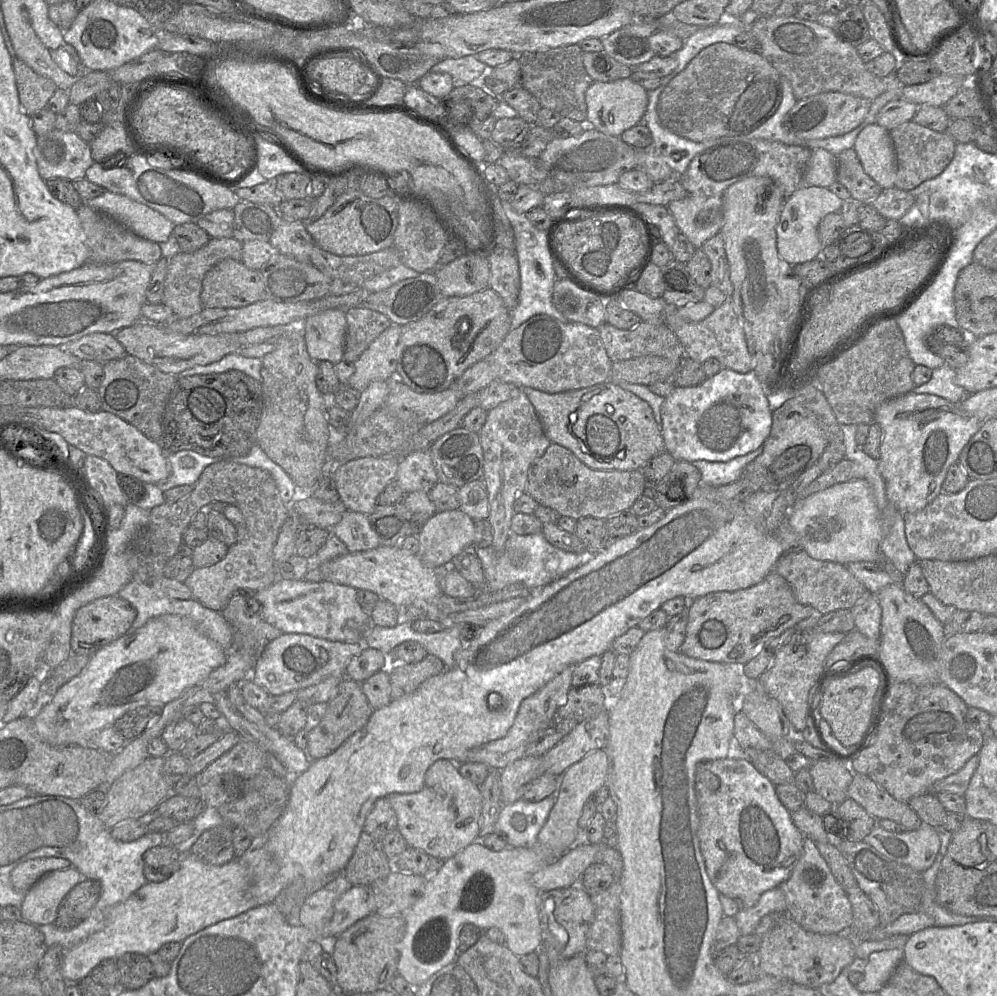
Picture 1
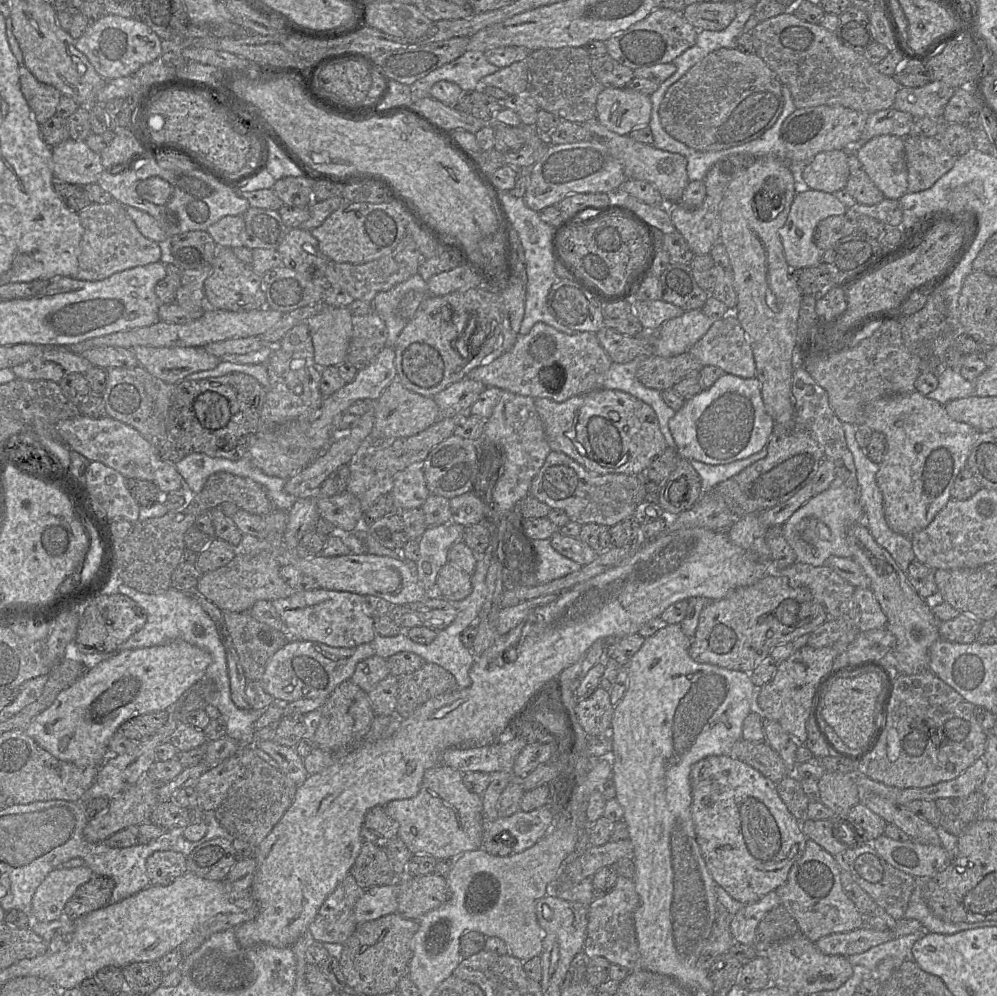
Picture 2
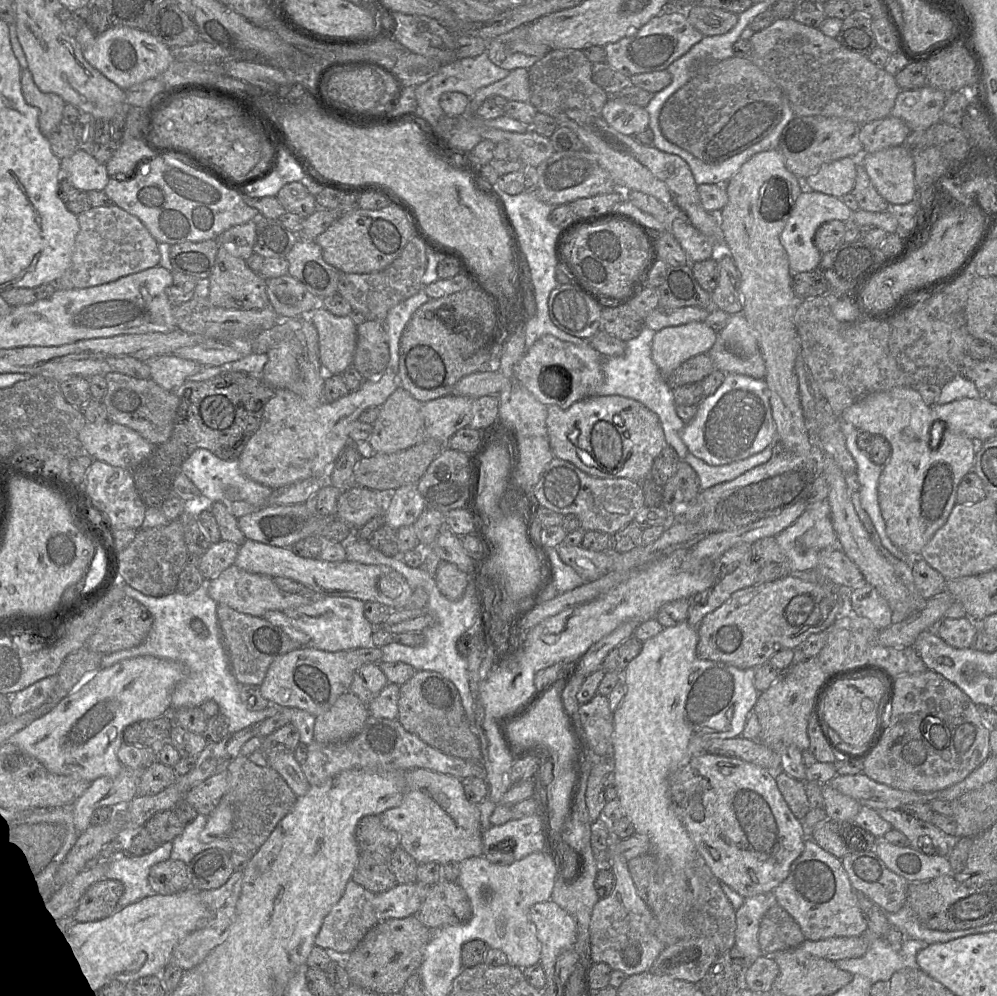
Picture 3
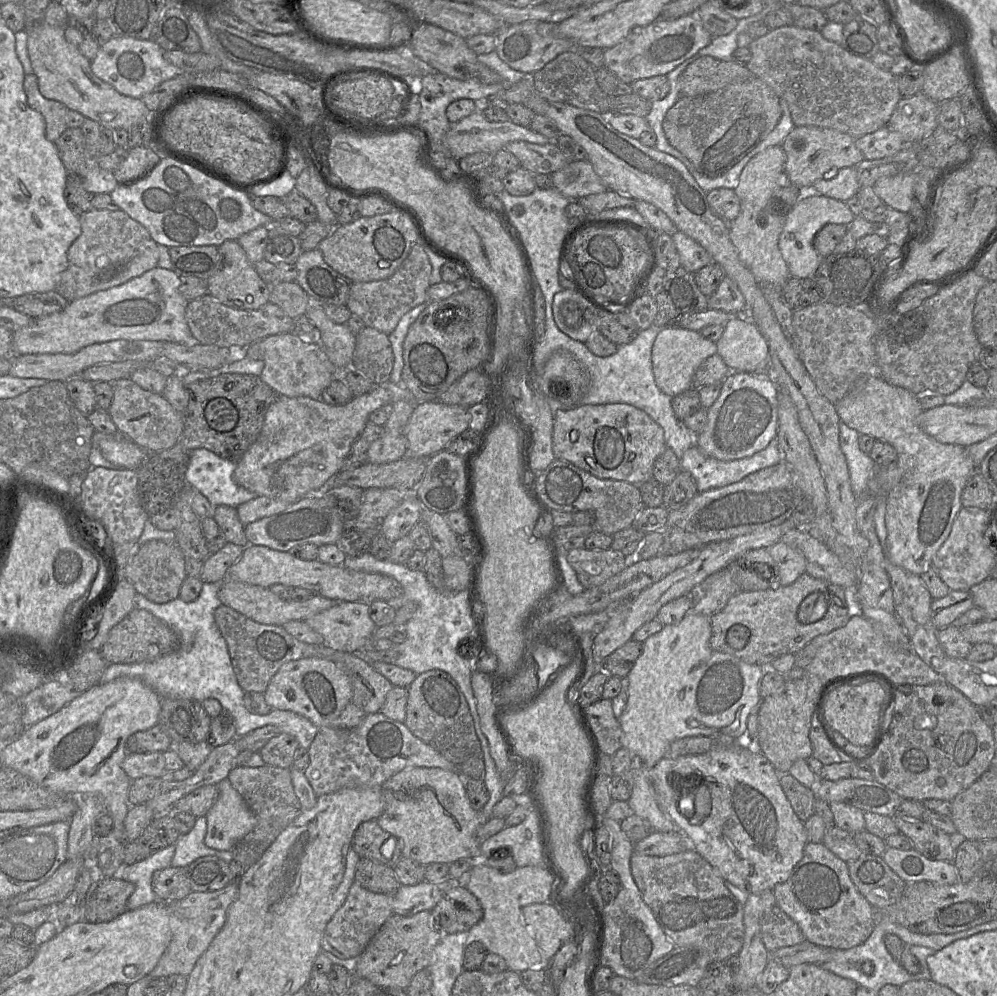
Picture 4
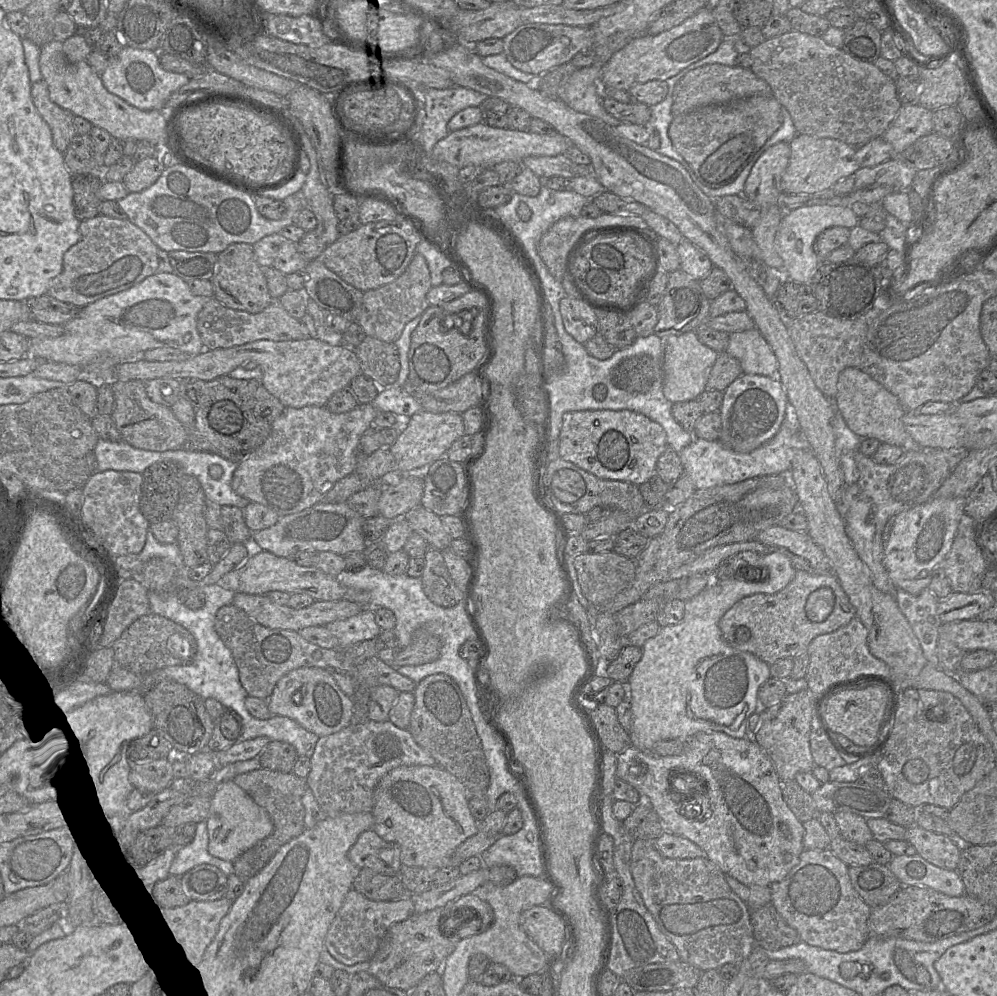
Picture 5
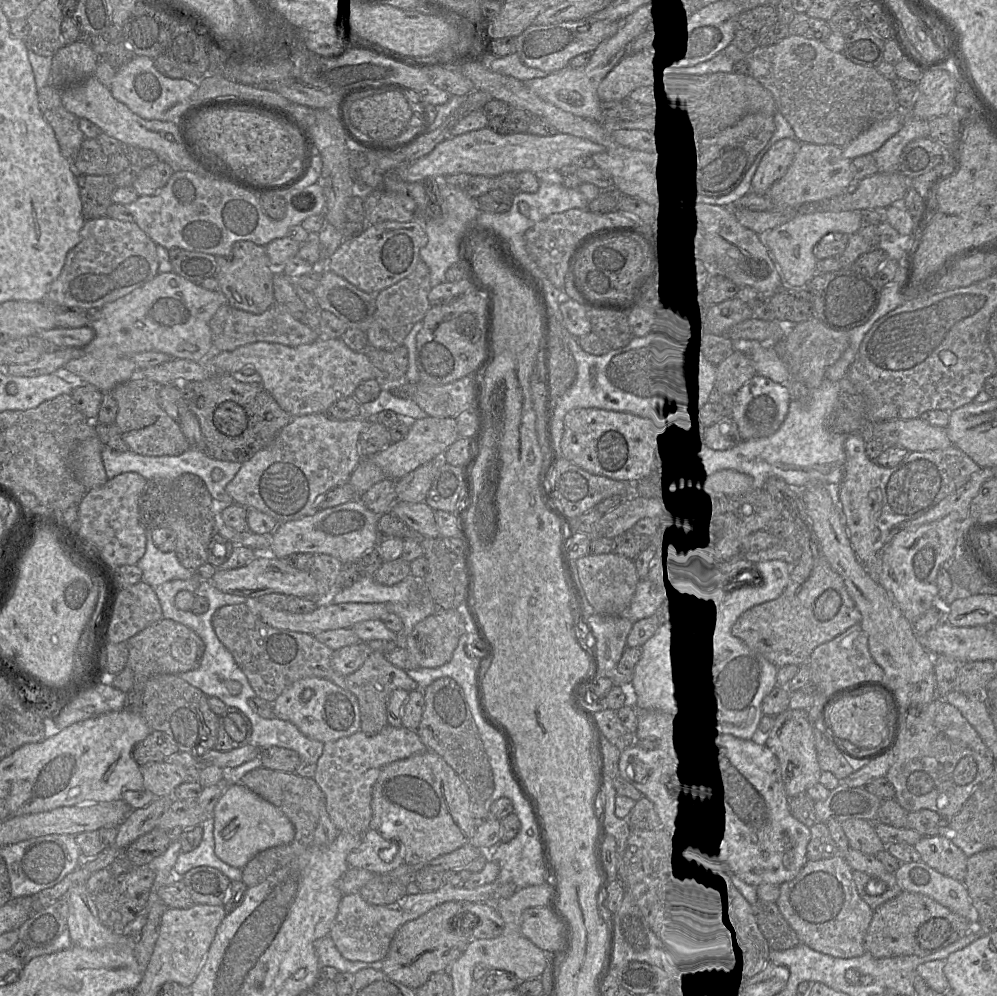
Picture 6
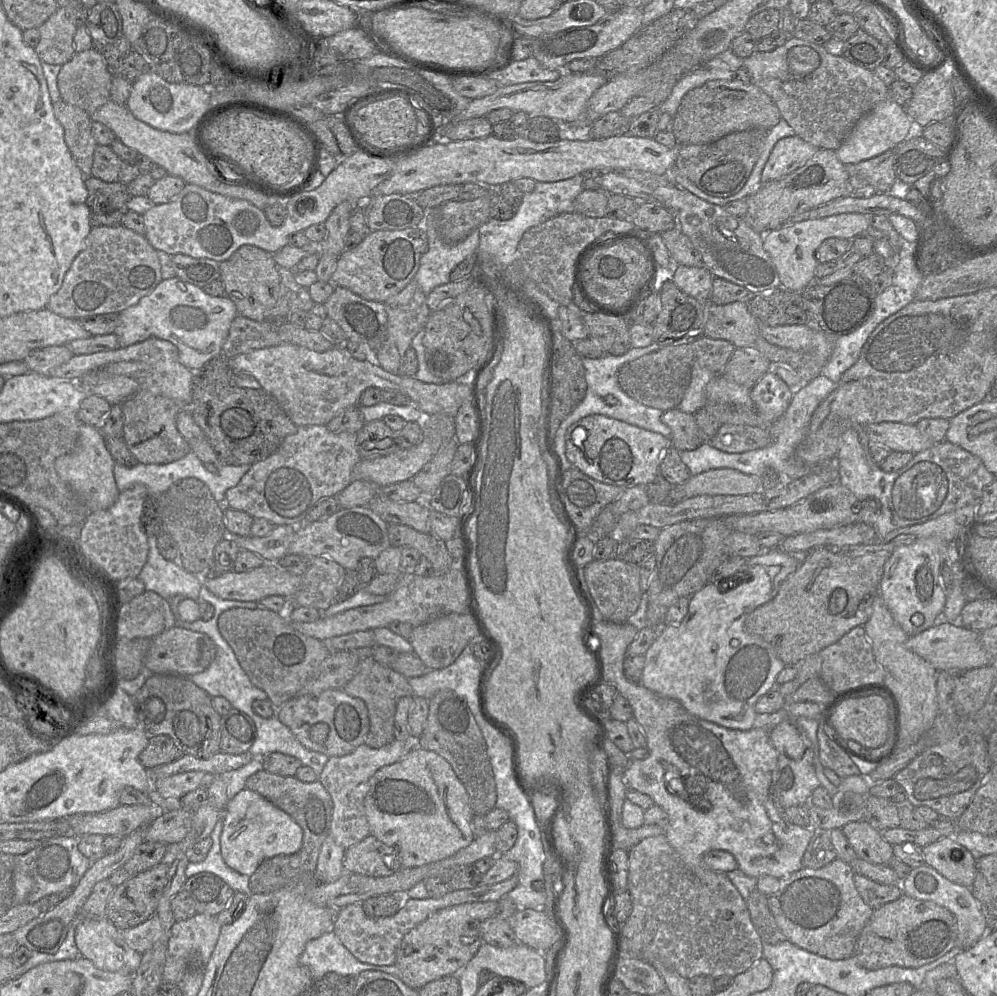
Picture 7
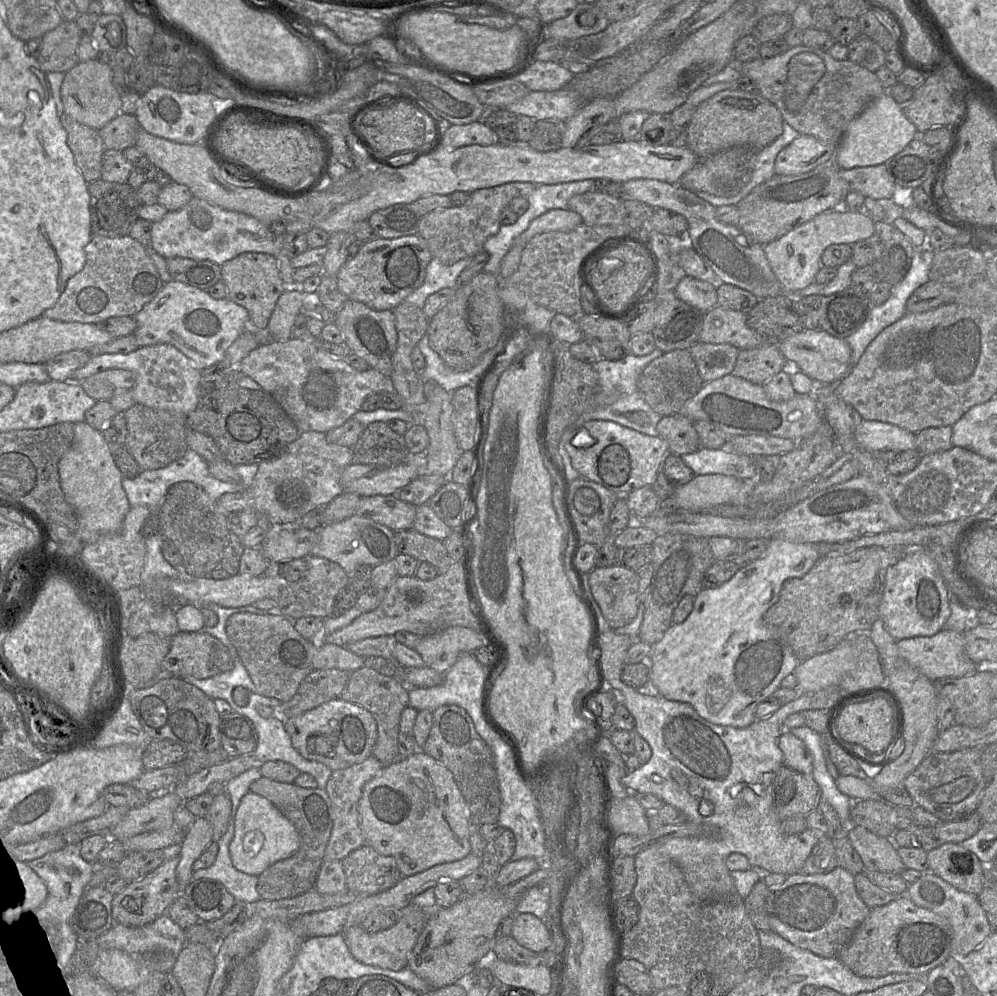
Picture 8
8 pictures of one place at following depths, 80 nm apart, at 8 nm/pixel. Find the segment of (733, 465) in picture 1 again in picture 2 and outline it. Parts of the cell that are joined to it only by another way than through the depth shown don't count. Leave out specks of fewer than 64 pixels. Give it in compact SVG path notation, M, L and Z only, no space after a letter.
M767 444L761 451L741 460L737 460L728 464L713 465L703 463L697 460L689 460L694 469L700 475L702 491L707 492L713 490L718 484L739 474L745 468L753 463L766 457L768 453Z

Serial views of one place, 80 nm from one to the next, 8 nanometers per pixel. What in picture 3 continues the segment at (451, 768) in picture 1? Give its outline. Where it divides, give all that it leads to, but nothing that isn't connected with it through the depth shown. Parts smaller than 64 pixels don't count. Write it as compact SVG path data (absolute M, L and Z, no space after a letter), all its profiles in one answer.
M423 768L407 771L405 780L401 804L384 811L380 818L386 828L398 834L400 846L417 863L446 864L482 856L479 805L468 801L462 780Z

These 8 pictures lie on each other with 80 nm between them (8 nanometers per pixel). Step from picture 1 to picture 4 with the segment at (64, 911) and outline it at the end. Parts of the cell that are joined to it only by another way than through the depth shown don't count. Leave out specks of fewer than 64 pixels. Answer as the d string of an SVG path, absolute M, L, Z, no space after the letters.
M115 877L101 878L93 882L86 893L81 922L109 922L127 908L127 902L134 892L133 883Z

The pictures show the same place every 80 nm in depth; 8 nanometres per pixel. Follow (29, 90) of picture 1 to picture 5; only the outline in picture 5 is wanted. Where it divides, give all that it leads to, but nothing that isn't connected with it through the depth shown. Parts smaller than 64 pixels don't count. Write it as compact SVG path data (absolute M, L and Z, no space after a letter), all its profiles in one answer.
M43 79L32 83L31 96L38 113L51 129L54 146L63 154L77 134L73 124L75 115L51 101Z

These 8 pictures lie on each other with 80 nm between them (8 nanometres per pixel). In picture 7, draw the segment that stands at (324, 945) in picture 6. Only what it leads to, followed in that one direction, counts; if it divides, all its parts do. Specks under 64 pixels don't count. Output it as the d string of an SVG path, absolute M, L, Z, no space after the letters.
M333 932L308 941L300 962L308 969L313 980L321 979L328 972L334 972L341 977L356 977L363 971L381 971L397 977L397 968L394 965L379 966L360 962Z

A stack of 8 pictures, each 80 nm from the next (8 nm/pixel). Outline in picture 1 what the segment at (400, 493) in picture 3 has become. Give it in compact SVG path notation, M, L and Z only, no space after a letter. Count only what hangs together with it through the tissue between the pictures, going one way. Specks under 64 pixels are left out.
M414 451L399 459L395 480L406 494L429 492L437 483L437 475L430 451Z

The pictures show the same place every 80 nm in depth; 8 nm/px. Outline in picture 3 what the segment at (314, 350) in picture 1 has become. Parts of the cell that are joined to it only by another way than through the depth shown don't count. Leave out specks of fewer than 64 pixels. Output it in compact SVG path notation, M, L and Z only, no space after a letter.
M318 305L309 314L318 333L319 360L325 374L341 374L351 366L357 326L350 316L335 316Z

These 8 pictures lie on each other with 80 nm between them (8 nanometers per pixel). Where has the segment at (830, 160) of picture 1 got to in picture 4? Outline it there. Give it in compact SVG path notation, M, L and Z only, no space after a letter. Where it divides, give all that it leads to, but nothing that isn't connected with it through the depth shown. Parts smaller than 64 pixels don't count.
M844 167L817 180L811 190L824 196L846 202L859 191L858 168Z

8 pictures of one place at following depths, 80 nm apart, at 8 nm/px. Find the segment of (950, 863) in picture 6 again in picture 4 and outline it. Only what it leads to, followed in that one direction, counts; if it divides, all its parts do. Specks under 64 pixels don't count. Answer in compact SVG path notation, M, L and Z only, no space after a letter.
M893 816L899 831L907 836L913 848L932 860L953 862L956 849L952 846L950 835L922 819L906 819Z

